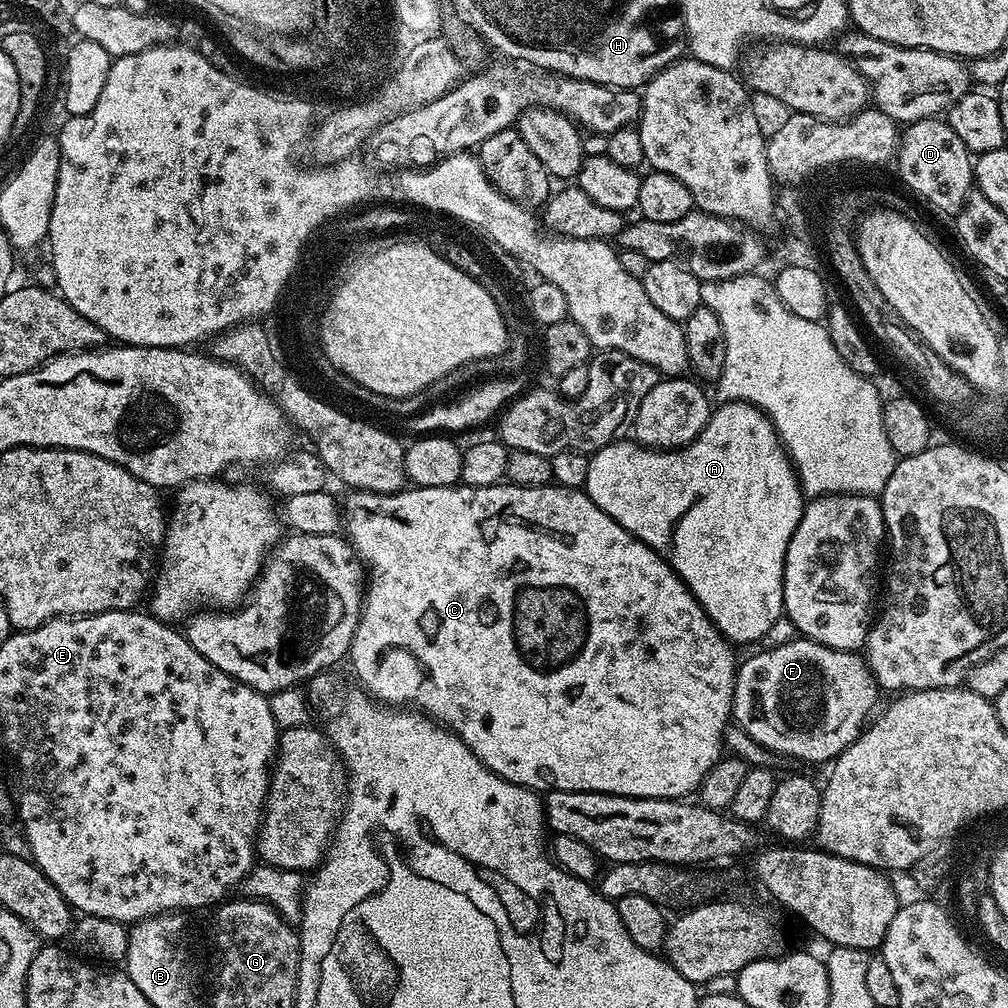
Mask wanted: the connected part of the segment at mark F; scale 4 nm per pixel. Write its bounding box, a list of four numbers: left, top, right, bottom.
[731,638,878,765]

